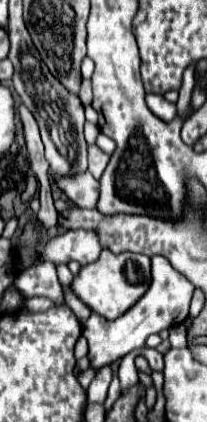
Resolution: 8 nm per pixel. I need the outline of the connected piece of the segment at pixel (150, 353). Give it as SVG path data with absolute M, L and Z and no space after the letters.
M144 347L144 349L142 349L142 355L148 359L148 363L150 363L150 367L152 367L152 369L156 369L156 371L162 371L162 367L164 367L164 361L162 361L162 353L158 353L156 349Z

